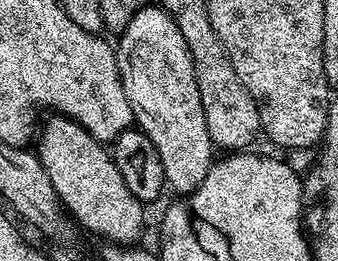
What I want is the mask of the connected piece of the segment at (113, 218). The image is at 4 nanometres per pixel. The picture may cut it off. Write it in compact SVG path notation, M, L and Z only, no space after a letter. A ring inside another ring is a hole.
M49 115L39 125L34 151L50 177L54 190L60 195L61 204L79 227L81 224L86 231L101 236L100 240L104 242L135 245L140 240L145 205L134 198L134 194L130 194L130 186L126 186L122 174L118 174L111 151L78 121L69 116Z

